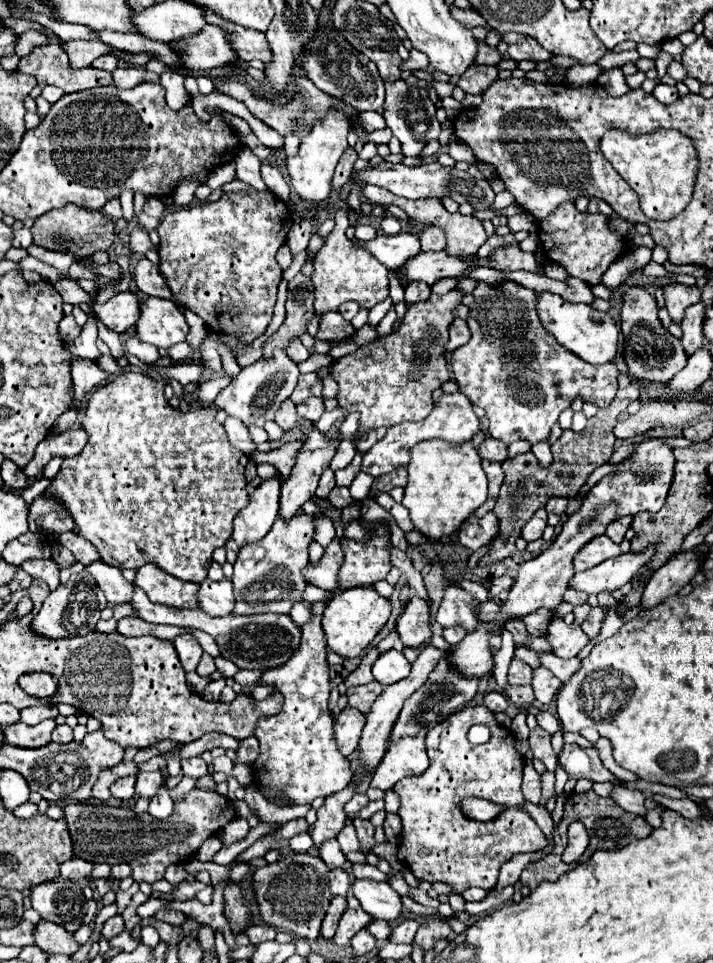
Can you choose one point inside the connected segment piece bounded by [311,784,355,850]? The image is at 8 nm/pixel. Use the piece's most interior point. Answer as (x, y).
(330, 819)

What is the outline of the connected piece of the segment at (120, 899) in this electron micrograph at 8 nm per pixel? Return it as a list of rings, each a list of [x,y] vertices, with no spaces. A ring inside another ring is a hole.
[[[134,882],[127,891],[118,890],[116,892],[116,904],[118,906],[117,914],[122,915],[125,908],[129,905],[132,897],[140,890],[139,884]]]

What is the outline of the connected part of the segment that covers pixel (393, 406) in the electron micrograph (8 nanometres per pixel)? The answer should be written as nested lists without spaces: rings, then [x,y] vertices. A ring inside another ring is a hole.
[[[451,290],[443,296],[431,294],[427,302],[411,304],[397,330],[333,362],[331,376],[339,384],[339,406],[361,414],[359,432],[379,426],[391,428],[405,420],[419,422],[431,414],[433,390],[449,380],[443,346],[449,340],[449,324],[455,318],[453,310],[459,306],[461,296],[459,290]]]

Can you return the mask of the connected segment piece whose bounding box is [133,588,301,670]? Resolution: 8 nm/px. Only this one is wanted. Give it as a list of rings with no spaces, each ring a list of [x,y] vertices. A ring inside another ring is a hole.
[[[135,588],[133,594],[133,608],[139,612],[139,618],[151,622],[151,624],[173,624],[173,626],[189,626],[203,630],[211,634],[221,650],[221,656],[231,660],[239,668],[253,668],[253,670],[265,670],[265,668],[275,668],[285,664],[289,656],[293,654],[293,648],[297,648],[301,640],[301,630],[299,626],[285,614],[255,614],[255,616],[221,616],[221,618],[211,618],[205,616],[201,610],[181,610],[181,608],[171,608],[163,604],[153,604],[141,592]]]

